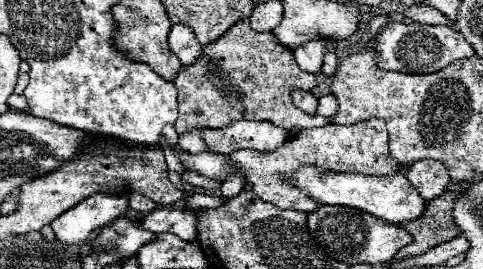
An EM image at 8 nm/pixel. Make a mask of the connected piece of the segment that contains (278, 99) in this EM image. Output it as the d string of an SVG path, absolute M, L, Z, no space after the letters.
M242 18L240 22L232 24L232 28L218 38L218 42L210 42L208 46L202 46L200 56L194 64L180 68L174 80L174 86L178 88L178 106L180 106L176 132L184 134L186 130L192 130L192 128L224 128L236 120L268 120L288 132L304 130L312 126L324 126L330 122L328 118L304 114L300 108L292 104L292 98L290 98L292 90L311 91L316 85L317 80L312 74L302 72L296 66L290 48L282 46L272 32L252 30L248 24L248 18Z

